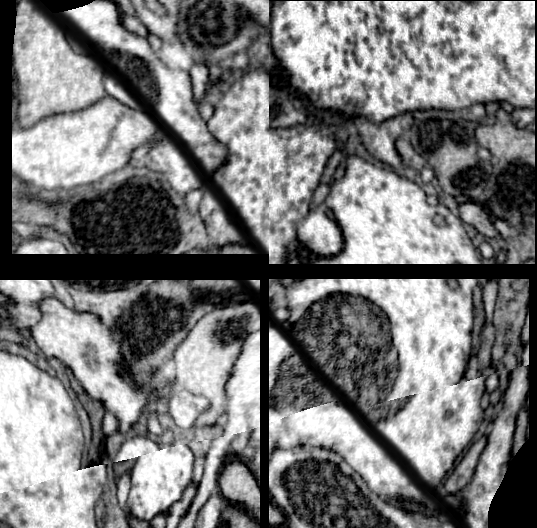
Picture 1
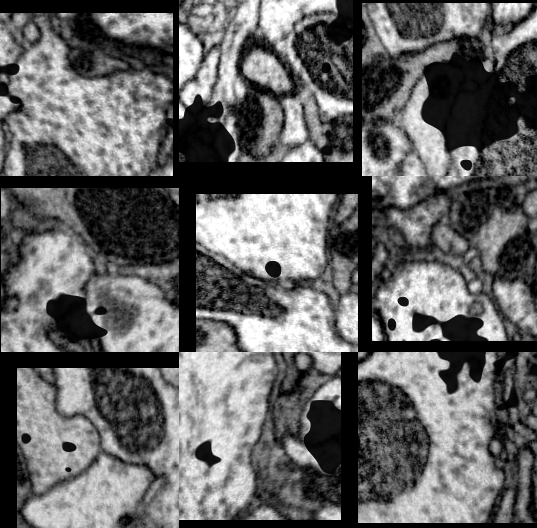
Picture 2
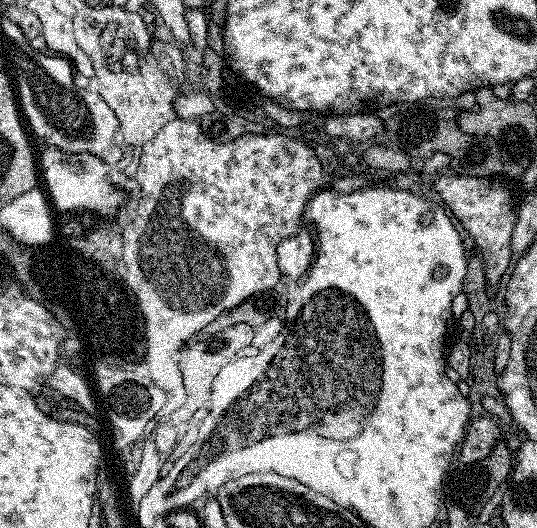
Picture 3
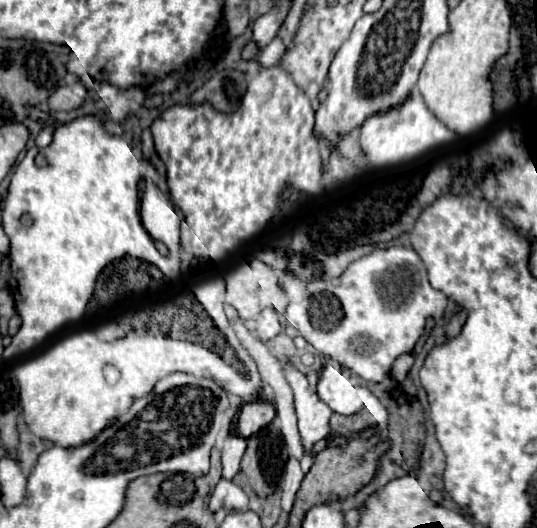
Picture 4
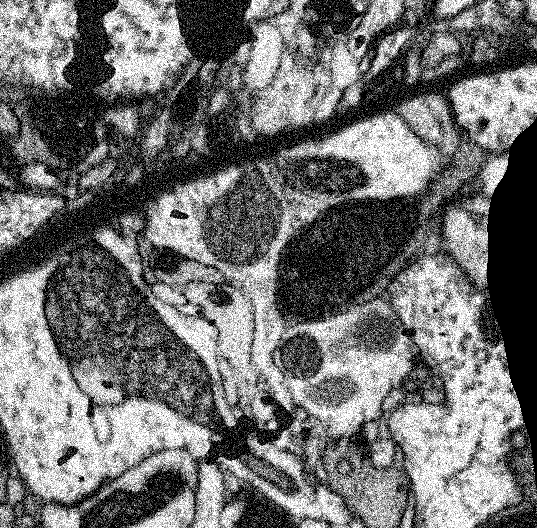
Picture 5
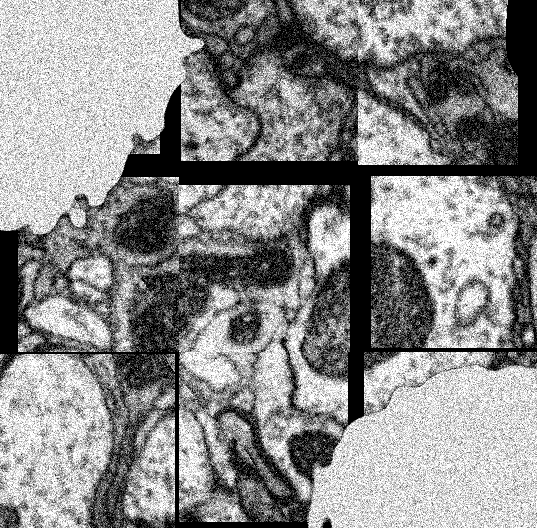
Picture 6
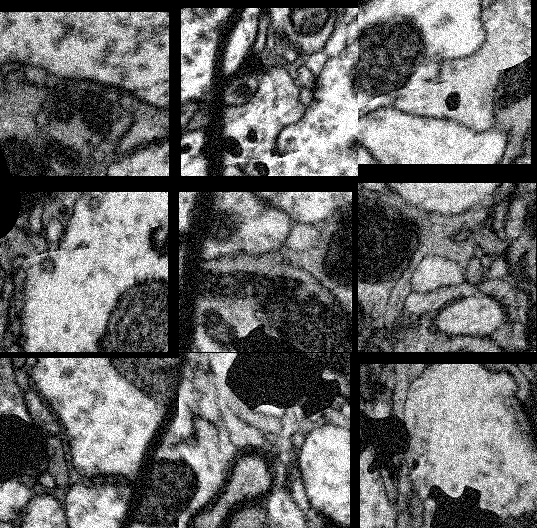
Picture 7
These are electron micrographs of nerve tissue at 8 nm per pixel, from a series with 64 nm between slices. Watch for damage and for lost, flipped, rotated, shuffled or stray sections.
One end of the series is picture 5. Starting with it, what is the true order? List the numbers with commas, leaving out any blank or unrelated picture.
5, 3, 4, 2, 1, 7, 6

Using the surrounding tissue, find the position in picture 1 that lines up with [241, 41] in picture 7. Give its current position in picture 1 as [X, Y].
[291, 57]

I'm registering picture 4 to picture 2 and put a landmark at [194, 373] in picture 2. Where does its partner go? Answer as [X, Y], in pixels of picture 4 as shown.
[496, 374]

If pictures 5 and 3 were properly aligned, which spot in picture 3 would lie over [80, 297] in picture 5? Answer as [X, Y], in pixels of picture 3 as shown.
[347, 345]

